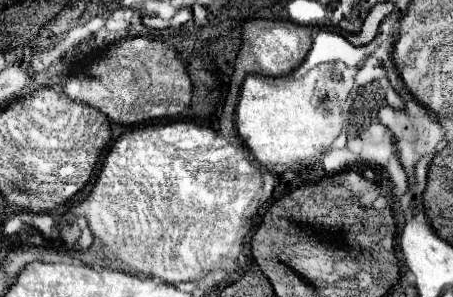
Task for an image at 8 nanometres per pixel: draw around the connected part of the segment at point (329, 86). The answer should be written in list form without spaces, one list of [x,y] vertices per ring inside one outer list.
[[[320,29],[314,35],[314,45],[306,61],[298,67],[298,71],[284,77],[248,75],[240,91],[240,111],[236,107],[236,129],[244,139],[246,147],[252,151],[252,155],[264,167],[270,167],[270,165],[300,163],[304,159],[310,159],[328,151],[344,125],[344,103],[348,99],[348,93],[354,87],[354,75],[360,63],[372,55],[372,51],[374,51],[374,45],[354,47],[342,35]]]

